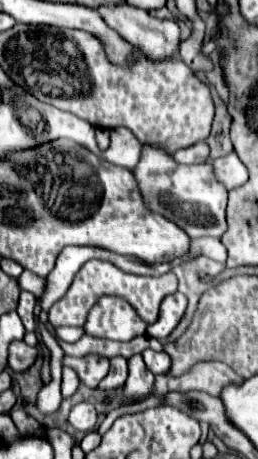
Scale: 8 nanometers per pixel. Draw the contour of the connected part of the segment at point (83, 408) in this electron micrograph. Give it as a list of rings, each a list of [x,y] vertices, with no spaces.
[[[81,402],[73,408],[73,420],[71,424],[75,426],[75,430],[83,430],[83,432],[91,432],[95,428],[95,420],[97,420],[97,412],[93,408],[93,404],[89,402]]]

